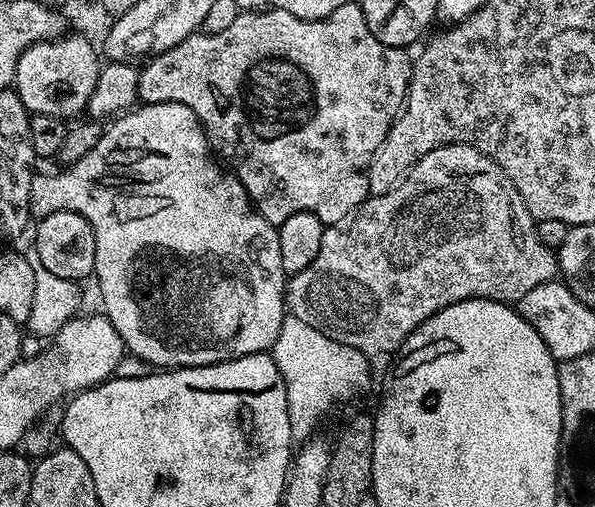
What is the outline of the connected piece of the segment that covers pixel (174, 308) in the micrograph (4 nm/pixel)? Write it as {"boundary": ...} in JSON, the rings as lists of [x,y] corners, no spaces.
{"boundary":[[[142,103],[133,109],[119,114],[113,120],[115,122],[111,127],[107,126],[103,130],[102,136],[96,143],[96,147],[88,152],[86,156],[80,157],[74,163],[69,164],[59,175],[42,175],[35,174],[34,184],[30,190],[30,214],[35,220],[43,219],[53,213],[53,211],[75,211],[80,213],[92,225],[92,229],[96,233],[96,265],[94,266],[94,279],[98,281],[98,291],[102,294],[102,307],[106,319],[112,321],[112,325],[116,329],[116,333],[120,333],[120,337],[124,341],[126,351],[136,356],[137,359],[148,361],[151,368],[154,369],[177,369],[180,367],[207,367],[213,363],[223,363],[229,359],[239,359],[245,355],[261,355],[269,352],[273,348],[276,337],[282,328],[282,320],[286,318],[288,312],[286,309],[286,284],[288,276],[284,265],[280,261],[280,237],[278,236],[278,228],[273,227],[259,211],[255,211],[253,203],[250,202],[250,195],[244,189],[244,185],[232,173],[227,173],[220,166],[219,160],[215,158],[210,149],[210,143],[206,139],[206,131],[202,128],[202,123],[196,117],[196,113],[192,113],[192,109],[188,109],[188,105],[180,105],[179,103]]]}

